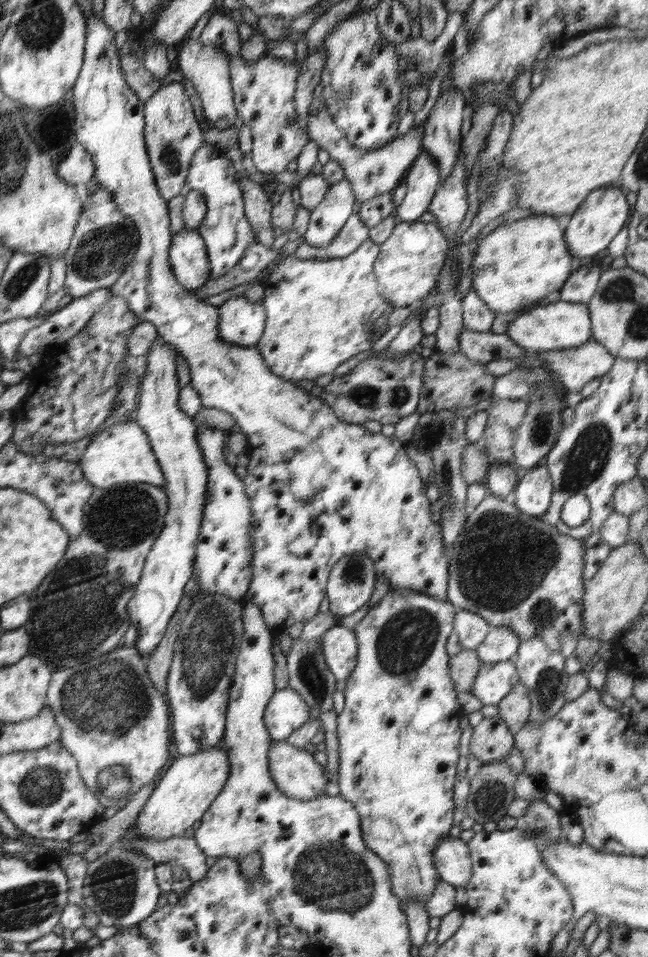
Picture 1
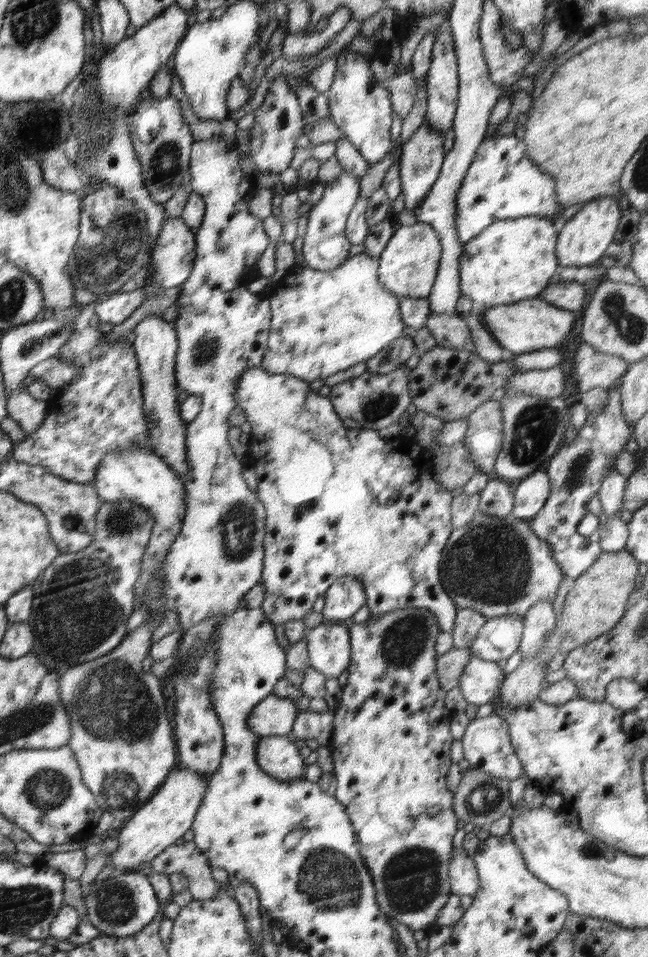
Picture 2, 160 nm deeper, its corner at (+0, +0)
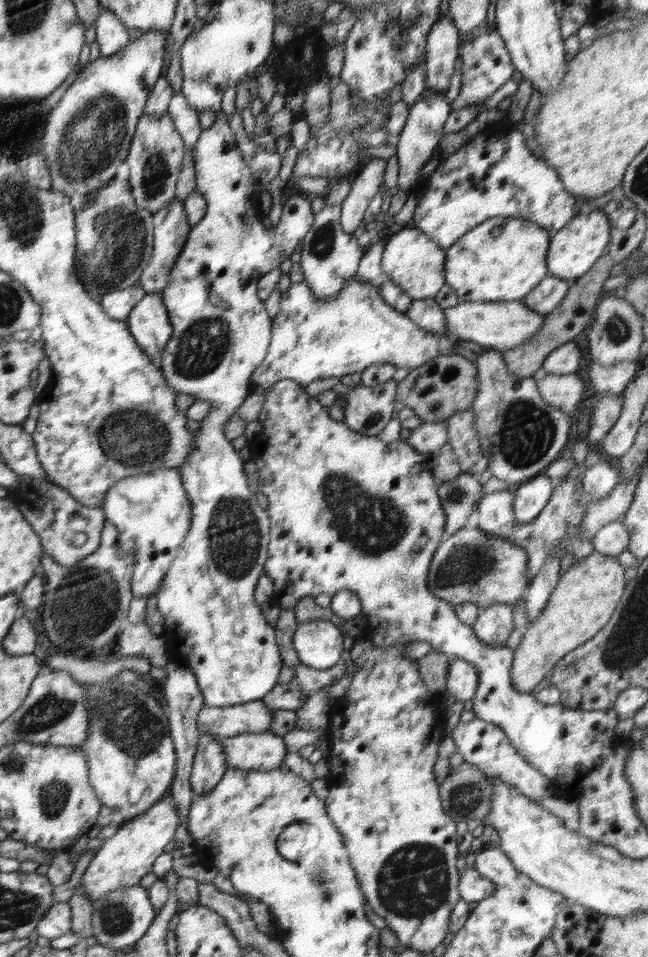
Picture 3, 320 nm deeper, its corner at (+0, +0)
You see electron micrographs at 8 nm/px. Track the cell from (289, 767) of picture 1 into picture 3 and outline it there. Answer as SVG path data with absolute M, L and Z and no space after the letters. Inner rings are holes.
M269 731L218 738L226 753L227 767L244 771L276 771L288 754L284 739Z

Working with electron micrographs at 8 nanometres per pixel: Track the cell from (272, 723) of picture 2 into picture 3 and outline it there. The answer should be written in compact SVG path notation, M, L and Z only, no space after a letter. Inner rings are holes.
M262 700L236 706L210 707L203 705L197 716L199 732L211 732L219 738L242 733L268 731L272 722L273 708L268 708Z

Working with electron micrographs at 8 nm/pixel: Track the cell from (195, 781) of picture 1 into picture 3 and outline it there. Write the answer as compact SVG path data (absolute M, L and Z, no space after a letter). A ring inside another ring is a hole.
M171 796L160 799L143 815L125 822L120 822L116 834L103 841L97 854L91 859L80 880L86 897L92 901L102 899L104 894L114 892L117 888L128 888L140 882L144 874L152 870L152 864L162 855L164 846L174 840L179 828L179 812L175 807L175 800Z

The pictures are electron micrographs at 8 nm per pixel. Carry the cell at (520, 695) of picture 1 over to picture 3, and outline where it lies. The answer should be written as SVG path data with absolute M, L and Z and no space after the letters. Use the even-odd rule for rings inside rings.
M592 551L592 554L574 563L559 577L544 610L530 626L527 626L528 630L524 632L522 642L513 651L510 678L514 690L532 693L544 680L544 675L568 652L585 644L604 628L608 620L611 620L628 582L624 575L624 567L618 563L617 557Z

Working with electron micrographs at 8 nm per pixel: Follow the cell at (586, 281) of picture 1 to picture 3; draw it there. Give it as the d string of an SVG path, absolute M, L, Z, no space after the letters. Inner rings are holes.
M548 275L542 278L540 284L532 288L532 291L523 296L520 301L540 314L551 313L570 292L572 283L573 281Z

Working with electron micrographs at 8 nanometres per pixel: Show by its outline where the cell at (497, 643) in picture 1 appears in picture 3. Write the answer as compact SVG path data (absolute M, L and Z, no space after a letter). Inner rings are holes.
M494 603L480 608L478 619L471 628L480 642L496 648L506 647L510 634L516 629L513 607Z

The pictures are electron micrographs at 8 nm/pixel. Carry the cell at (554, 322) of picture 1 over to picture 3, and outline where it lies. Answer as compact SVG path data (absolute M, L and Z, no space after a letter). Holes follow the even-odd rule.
M520 300L502 302L458 302L455 307L443 310L445 318L445 329L450 332L450 336L456 335L458 340L470 340L477 342L481 346L491 347L500 351L505 351L515 346L521 345L525 340L531 339L541 328L547 314L540 314L528 308Z

